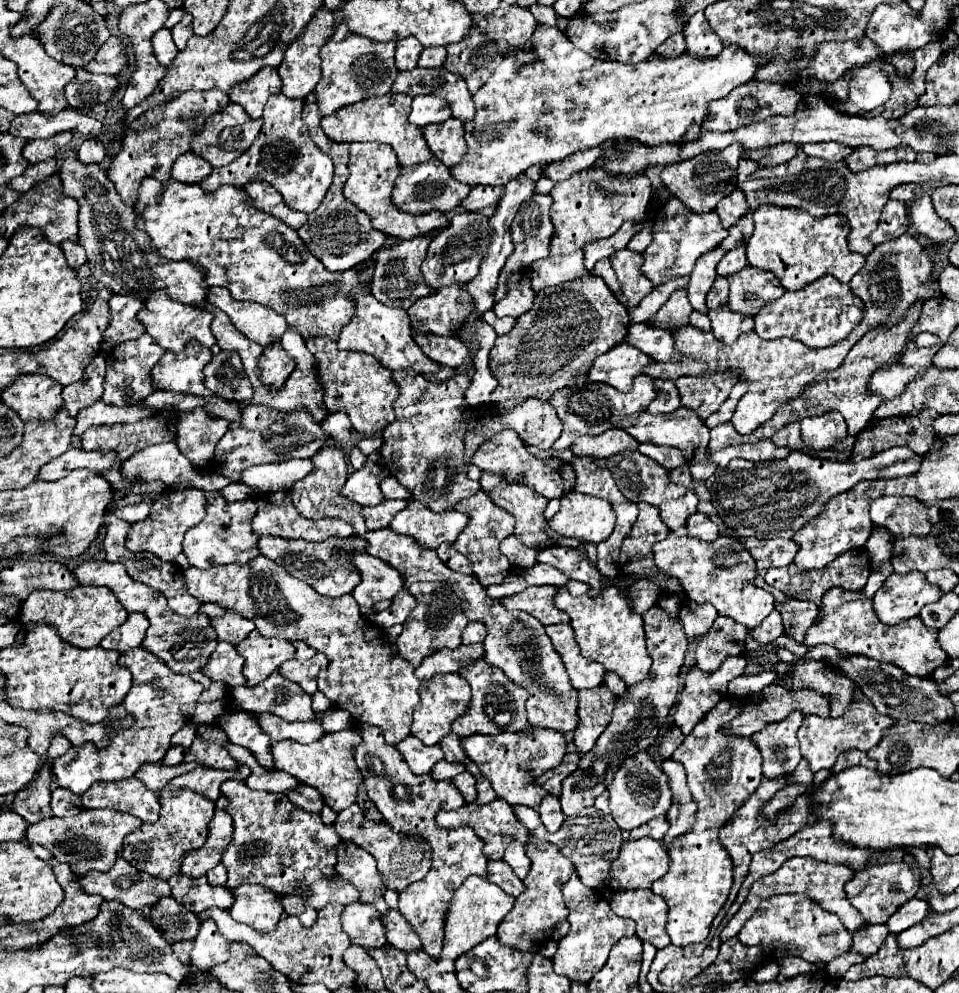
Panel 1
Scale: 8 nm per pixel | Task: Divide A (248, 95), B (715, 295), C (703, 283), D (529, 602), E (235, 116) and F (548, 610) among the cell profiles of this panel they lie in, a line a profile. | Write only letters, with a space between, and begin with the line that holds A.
A
B
C
D F
E

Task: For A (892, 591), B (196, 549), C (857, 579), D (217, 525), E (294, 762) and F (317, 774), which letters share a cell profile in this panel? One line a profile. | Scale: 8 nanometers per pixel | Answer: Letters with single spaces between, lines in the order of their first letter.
A
B D
C
E F

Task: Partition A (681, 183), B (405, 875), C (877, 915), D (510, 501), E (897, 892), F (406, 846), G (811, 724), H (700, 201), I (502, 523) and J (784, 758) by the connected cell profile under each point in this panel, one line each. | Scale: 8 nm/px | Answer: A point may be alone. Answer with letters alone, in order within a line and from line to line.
A H
B F
C E
D
G
I
J

